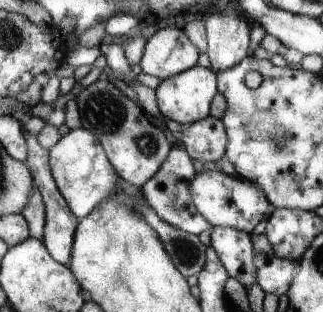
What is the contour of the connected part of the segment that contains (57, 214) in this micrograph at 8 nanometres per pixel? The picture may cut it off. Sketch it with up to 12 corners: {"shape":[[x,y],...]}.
{"shape":[[24,129],[25,162],[45,204],[41,240],[68,266],[80,219],[50,170],[49,152]]}

